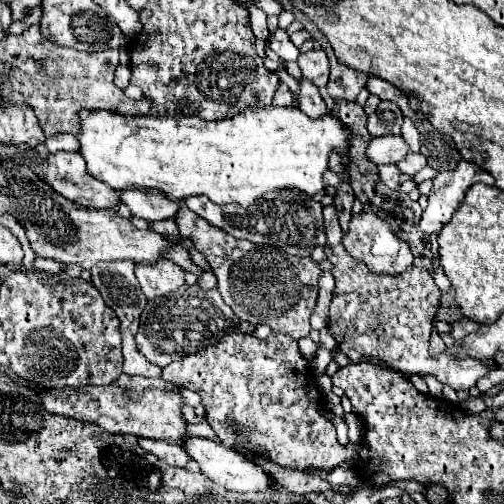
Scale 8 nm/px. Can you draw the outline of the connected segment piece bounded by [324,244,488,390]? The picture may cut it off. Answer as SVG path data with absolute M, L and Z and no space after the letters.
M342 244L324 248L326 258L332 262L336 288L328 312L328 330L338 348L352 360L378 360L402 374L432 374L438 382L454 390L470 390L488 368L476 358L454 358L446 352L440 358L430 358L432 320L440 310L440 290L428 270L410 266L402 274L384 276L374 274L368 266L352 258Z

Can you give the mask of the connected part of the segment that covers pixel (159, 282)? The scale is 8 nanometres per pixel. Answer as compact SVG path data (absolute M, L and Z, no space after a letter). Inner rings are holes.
M172 260L158 262L158 266L138 266L136 278L148 300L166 296L184 284L184 270Z

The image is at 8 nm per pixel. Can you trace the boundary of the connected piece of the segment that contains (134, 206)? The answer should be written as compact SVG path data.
M136 186L120 190L120 200L130 208L132 216L138 216L144 220L174 218L178 210L178 202L168 200L158 190L142 190Z

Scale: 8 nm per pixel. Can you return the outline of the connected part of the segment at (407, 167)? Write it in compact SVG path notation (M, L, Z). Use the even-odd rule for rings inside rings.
M410 152L402 162L398 162L398 168L400 168L404 174L408 174L408 176L414 176L414 174L420 172L424 166L426 166L426 158L424 158L422 154L414 154L414 152Z

